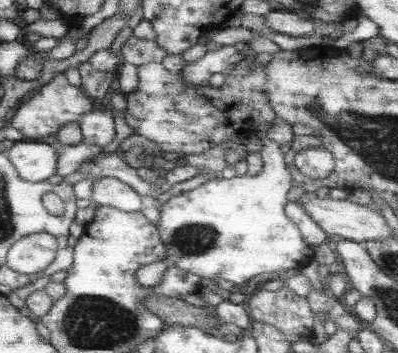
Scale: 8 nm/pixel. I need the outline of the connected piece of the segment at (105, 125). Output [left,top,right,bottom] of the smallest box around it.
[79,111,115,147]

